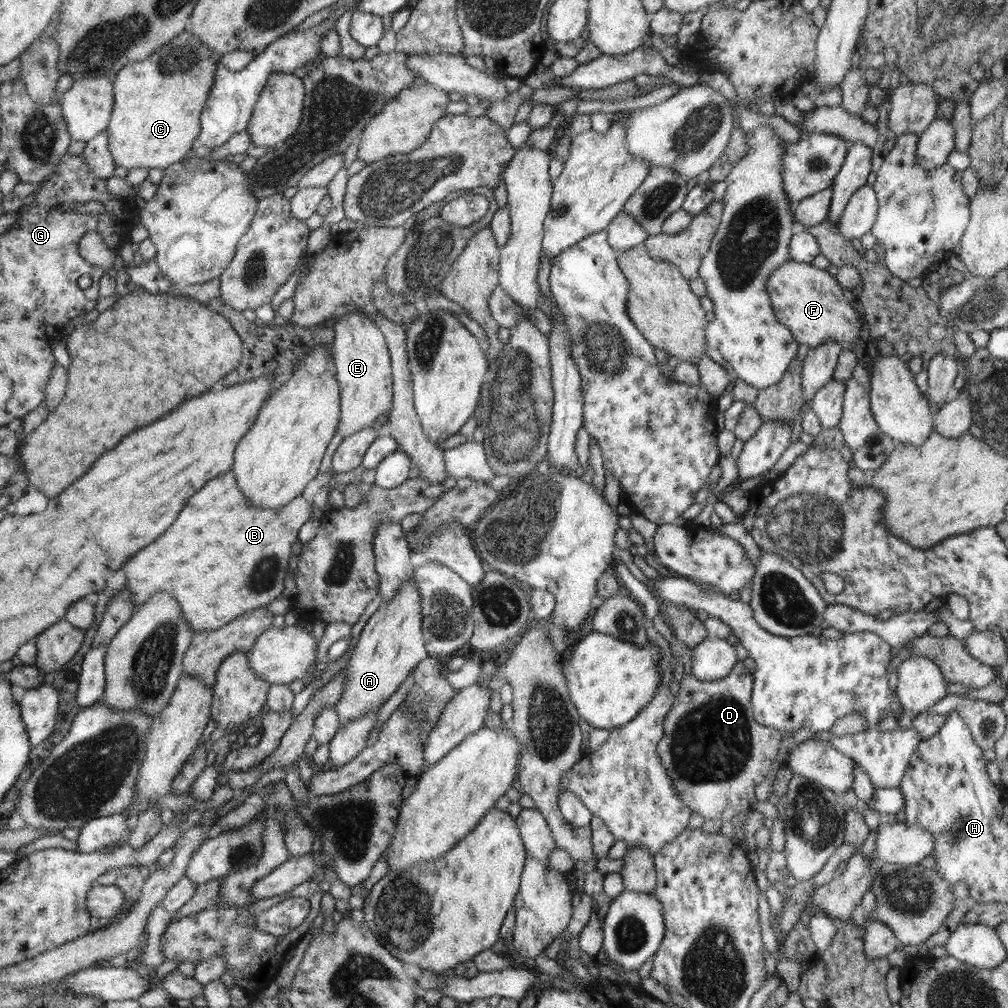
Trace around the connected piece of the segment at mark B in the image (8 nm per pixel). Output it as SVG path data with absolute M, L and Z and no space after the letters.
M226 472L226 474L220 474L218 478L206 482L190 500L188 504L182 508L180 516L176 518L176 522L168 528L168 532L164 532L158 540L154 540L150 546L142 548L130 562L126 562L124 570L126 570L126 580L128 582L124 589L128 589L131 592L131 597L133 598L133 603L136 608L138 608L143 602L150 598L157 592L169 592L180 605L182 609L182 614L190 625L193 632L211 631L222 628L227 622L233 621L236 617L244 614L245 612L256 610L257 608L262 608L268 606L276 597L281 596L281 592L284 588L284 581L286 581L286 573L288 573L288 565L290 564L290 556L293 554L291 551L292 543L297 540L298 530L308 522L310 519L310 514L312 514L313 506L309 504L308 500L304 496L298 496L294 500L290 500L286 506L282 508L264 510L264 508L254 508L248 504L248 500L244 498L242 492L236 486L236 480L232 476L232 472Z

